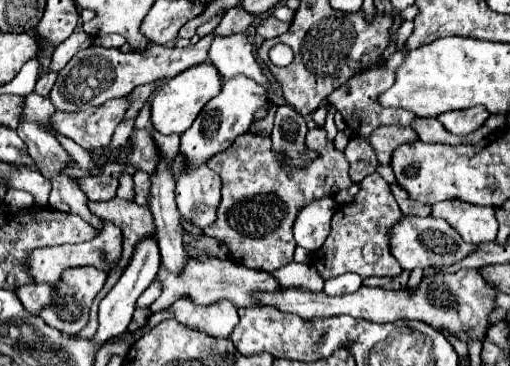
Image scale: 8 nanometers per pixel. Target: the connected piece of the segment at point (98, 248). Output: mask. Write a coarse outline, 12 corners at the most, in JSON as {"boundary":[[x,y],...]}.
{"boundary":[[111,222],[89,242],[37,248],[35,282],[57,284],[63,270],[117,268],[123,234]]}

